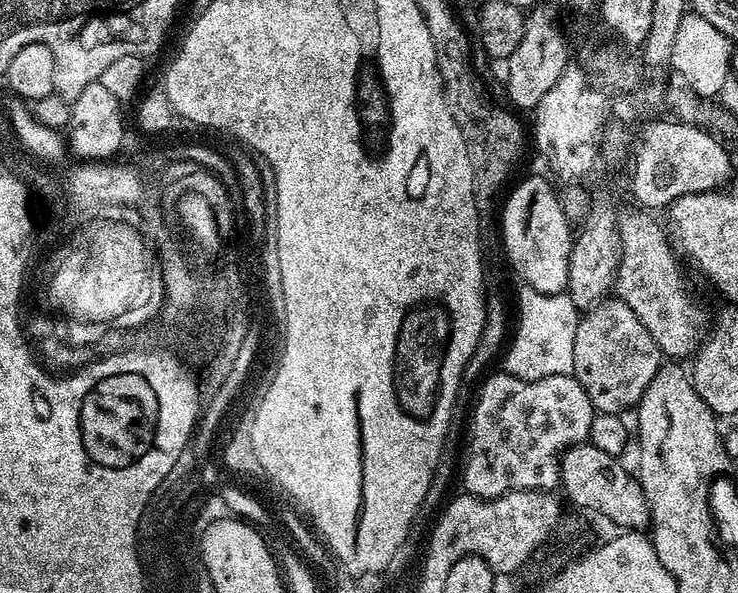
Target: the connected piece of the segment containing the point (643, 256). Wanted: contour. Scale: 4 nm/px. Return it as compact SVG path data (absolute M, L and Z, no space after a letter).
M635 210L619 217L620 264L616 267L614 281L615 299L626 302L634 310L638 322L650 330L650 338L665 357L683 361L691 357L702 343L706 332L704 312L688 297L684 278L680 274L677 253L673 250L665 229L655 220L655 215L644 210Z

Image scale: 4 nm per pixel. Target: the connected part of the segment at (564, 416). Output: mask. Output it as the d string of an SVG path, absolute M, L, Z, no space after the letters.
M498 370L480 388L476 409L472 412L472 437L468 440L468 461L464 464L463 491L483 500L493 500L505 492L552 492L560 488L560 458L564 451L585 443L592 420L598 415L586 390L575 376L554 374L552 377L526 381Z

